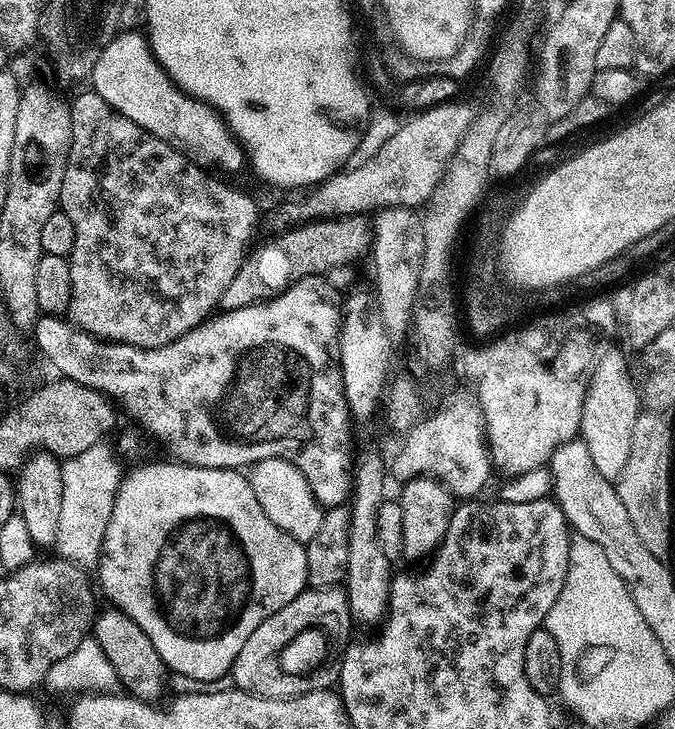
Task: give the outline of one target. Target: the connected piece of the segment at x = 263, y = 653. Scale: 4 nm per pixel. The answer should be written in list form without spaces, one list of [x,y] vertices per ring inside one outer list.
[[[305,588],[298,594],[298,598],[294,598],[294,602],[286,602],[282,610],[270,614],[270,618],[266,618],[266,622],[262,622],[262,626],[258,626],[258,630],[254,630],[250,638],[246,638],[246,646],[242,646],[238,658],[234,658],[232,663],[230,680],[236,683],[233,685],[239,691],[251,692],[253,696],[261,696],[263,692],[272,692],[272,680],[276,680],[276,668],[264,668],[264,664],[268,664],[268,656],[281,659],[282,655],[276,648],[282,651],[283,647],[300,631],[319,625],[321,623],[319,620],[324,620],[327,616],[336,615],[342,618],[348,616],[348,601],[340,604],[340,596],[336,590]]]

